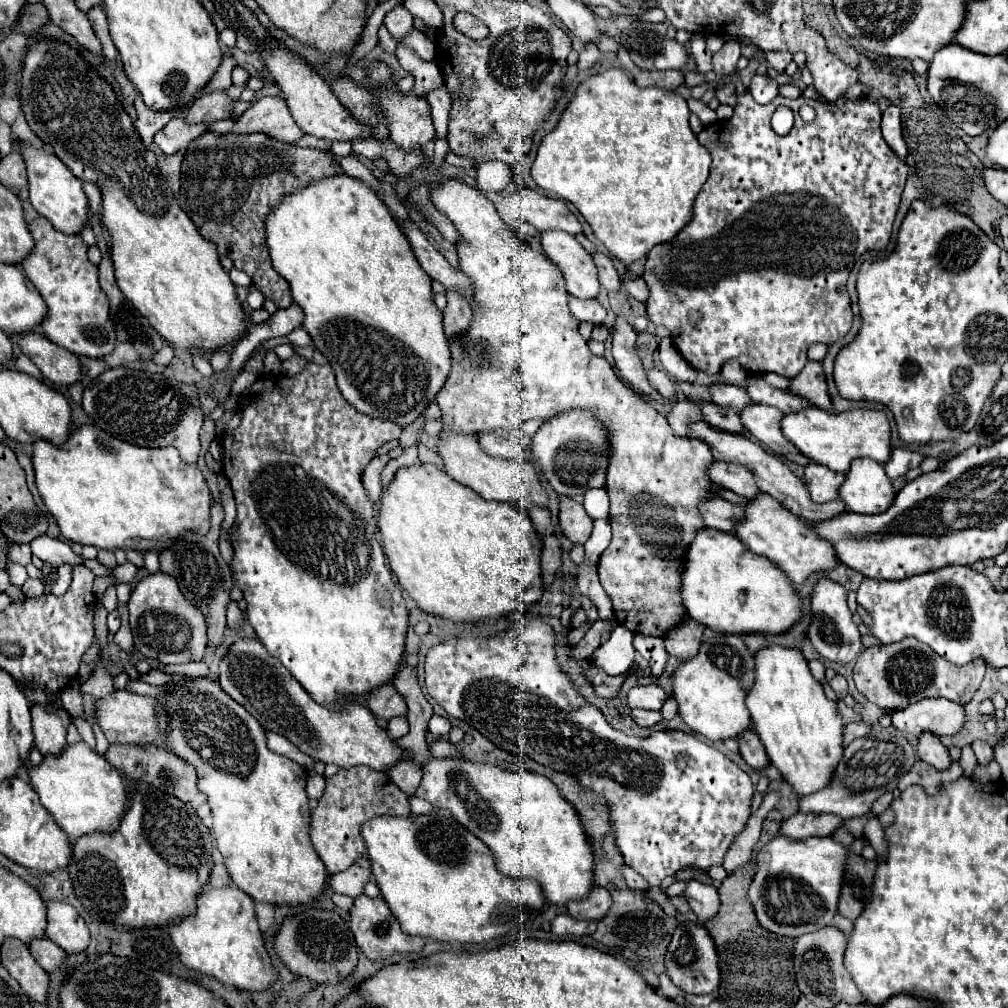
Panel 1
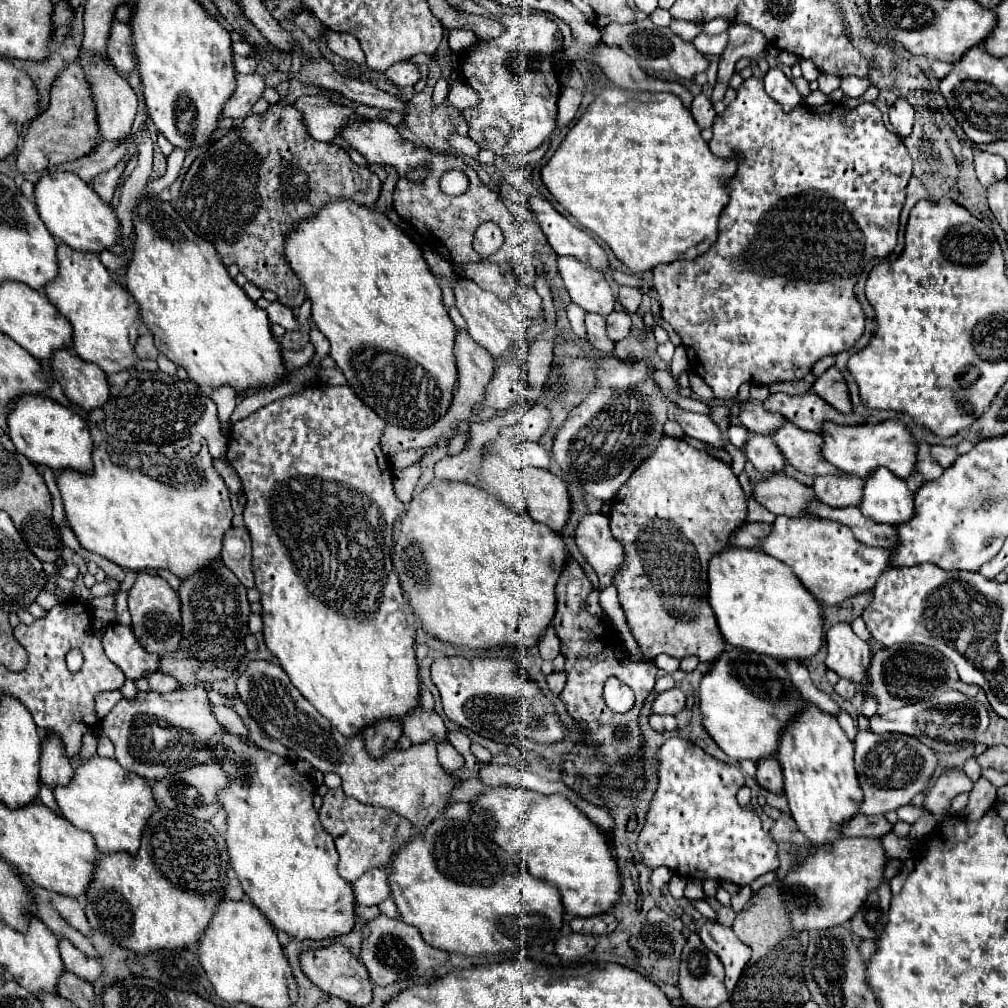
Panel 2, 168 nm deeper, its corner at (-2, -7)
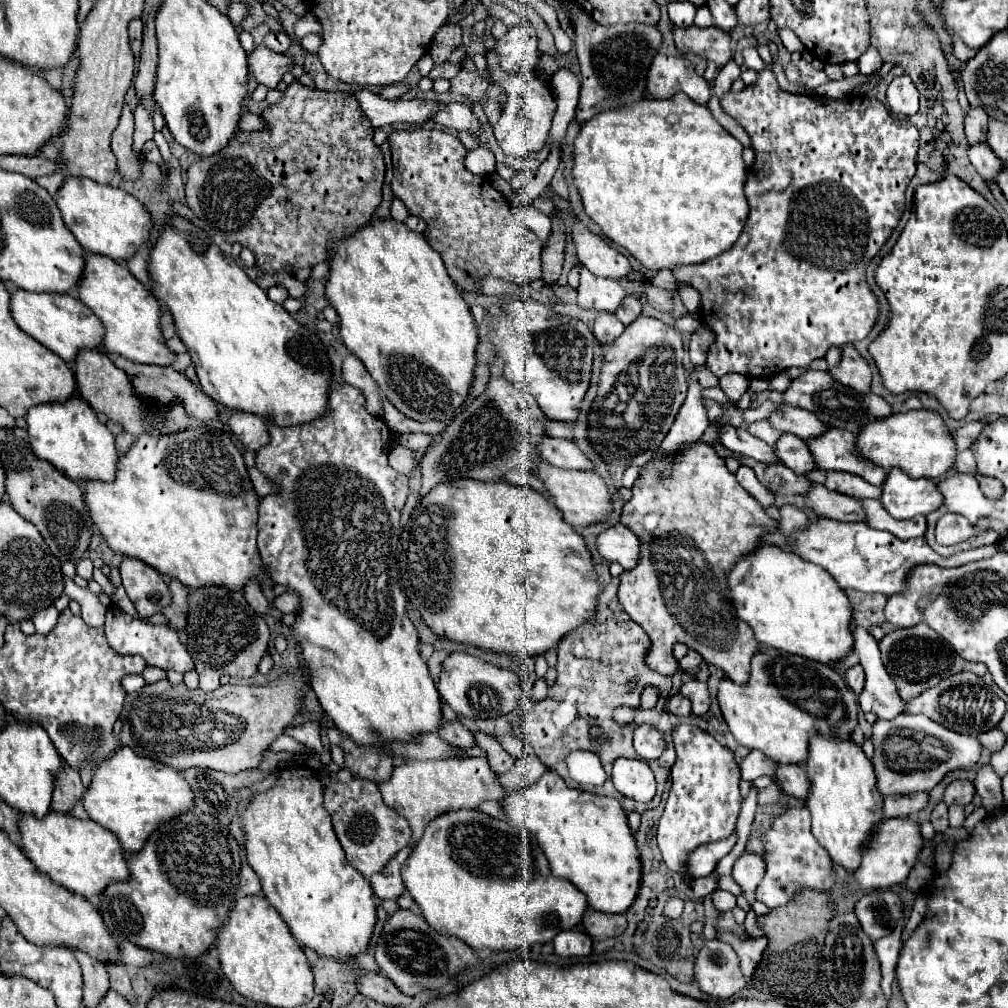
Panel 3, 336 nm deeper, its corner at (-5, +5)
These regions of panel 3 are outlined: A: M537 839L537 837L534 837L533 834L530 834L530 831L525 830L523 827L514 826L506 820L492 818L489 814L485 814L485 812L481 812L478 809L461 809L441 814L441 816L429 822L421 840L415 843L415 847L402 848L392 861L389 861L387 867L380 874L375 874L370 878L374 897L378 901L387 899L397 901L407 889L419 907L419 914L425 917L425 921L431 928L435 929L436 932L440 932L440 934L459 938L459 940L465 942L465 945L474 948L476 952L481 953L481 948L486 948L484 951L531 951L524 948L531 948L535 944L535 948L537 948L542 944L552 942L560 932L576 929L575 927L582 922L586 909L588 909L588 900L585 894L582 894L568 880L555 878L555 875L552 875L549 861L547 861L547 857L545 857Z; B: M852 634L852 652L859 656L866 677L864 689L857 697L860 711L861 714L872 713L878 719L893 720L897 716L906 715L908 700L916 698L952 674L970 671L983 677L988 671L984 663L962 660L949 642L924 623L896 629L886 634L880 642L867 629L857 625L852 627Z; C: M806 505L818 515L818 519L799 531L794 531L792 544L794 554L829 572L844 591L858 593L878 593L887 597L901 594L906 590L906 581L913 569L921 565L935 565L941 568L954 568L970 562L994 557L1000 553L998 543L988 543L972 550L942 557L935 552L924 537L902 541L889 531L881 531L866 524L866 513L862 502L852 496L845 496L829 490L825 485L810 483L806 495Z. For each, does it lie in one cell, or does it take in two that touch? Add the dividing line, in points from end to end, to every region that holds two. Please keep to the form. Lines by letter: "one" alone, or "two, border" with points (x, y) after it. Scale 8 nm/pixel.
A: two, border (412, 847), (408, 858), (400, 868), (402, 882), (406, 888)
B: two, border (878, 642), (882, 665), (896, 686), (897, 692), (907, 701)
C: two, border (818, 517), (831, 517), (838, 521), (865, 521)

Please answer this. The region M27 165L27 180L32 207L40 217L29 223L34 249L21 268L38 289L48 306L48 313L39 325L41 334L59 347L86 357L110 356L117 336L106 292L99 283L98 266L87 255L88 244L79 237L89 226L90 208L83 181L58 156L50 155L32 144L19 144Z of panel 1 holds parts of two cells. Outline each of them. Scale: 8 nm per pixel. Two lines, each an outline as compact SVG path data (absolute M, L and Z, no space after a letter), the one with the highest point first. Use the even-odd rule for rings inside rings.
M19 144L17 149L23 152L27 165L29 201L32 207L41 217L48 219L56 231L64 232L68 236L79 236L81 231L88 228L91 216L83 181L73 175L58 156L50 155L32 144Z
M45 217L29 223L34 249L22 262L21 268L38 289L48 306L48 313L39 325L41 334L59 347L86 357L110 356L117 336L109 309L106 292L99 283L98 266L87 255L88 244L79 236L56 231Z

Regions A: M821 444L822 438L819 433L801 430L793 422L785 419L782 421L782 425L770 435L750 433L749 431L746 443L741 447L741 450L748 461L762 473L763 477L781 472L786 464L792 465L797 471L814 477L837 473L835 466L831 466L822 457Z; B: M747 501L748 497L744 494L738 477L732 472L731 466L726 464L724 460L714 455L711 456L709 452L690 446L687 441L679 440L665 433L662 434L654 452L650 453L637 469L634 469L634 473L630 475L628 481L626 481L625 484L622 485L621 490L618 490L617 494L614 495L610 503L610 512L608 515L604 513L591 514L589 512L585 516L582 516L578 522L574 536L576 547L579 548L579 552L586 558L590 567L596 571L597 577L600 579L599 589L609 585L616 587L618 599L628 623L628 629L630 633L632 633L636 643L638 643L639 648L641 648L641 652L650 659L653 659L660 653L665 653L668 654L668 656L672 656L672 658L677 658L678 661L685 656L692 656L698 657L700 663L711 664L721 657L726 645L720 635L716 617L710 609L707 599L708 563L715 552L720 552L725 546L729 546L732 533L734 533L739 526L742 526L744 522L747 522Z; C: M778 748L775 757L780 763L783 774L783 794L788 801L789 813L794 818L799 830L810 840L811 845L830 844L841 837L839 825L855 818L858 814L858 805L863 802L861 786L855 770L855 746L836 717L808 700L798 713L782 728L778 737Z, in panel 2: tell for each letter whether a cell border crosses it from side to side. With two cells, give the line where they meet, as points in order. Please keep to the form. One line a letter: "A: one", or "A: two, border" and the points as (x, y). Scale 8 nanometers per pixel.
A: two, border (769, 435), (778, 449), (787, 463)
B: two, border (608, 515), (611, 535), (620, 544), (624, 552), (622, 562), (610, 580), (611, 584)
C: one

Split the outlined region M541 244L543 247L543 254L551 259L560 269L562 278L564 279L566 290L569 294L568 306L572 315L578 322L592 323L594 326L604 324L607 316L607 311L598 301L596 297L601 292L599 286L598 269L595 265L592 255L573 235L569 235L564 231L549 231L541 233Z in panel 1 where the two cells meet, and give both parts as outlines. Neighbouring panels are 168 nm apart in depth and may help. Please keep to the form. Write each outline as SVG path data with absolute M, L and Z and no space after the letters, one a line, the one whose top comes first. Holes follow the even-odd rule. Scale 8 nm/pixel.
M564 231L544 232L541 244L543 254L560 269L569 296L596 300L601 289L595 260L574 236Z
M569 296L568 306L578 322L585 321L598 326L604 324L607 318L606 309L596 300L577 299L577 297Z

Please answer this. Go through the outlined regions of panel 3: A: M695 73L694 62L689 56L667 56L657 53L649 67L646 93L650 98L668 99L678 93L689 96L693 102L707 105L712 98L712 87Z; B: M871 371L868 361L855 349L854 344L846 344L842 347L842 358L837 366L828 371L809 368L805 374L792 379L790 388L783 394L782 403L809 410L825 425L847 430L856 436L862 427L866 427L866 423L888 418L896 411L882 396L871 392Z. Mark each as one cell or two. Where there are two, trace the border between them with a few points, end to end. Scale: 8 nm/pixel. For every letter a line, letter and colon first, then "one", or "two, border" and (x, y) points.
A: one
B: two, border (827, 371), (857, 392), (865, 393), (870, 391)

